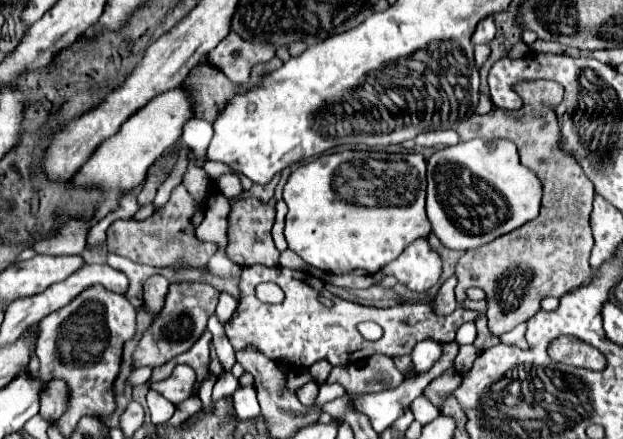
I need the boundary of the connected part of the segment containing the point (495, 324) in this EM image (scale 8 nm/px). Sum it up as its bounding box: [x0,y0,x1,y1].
[455,80,593,336]

